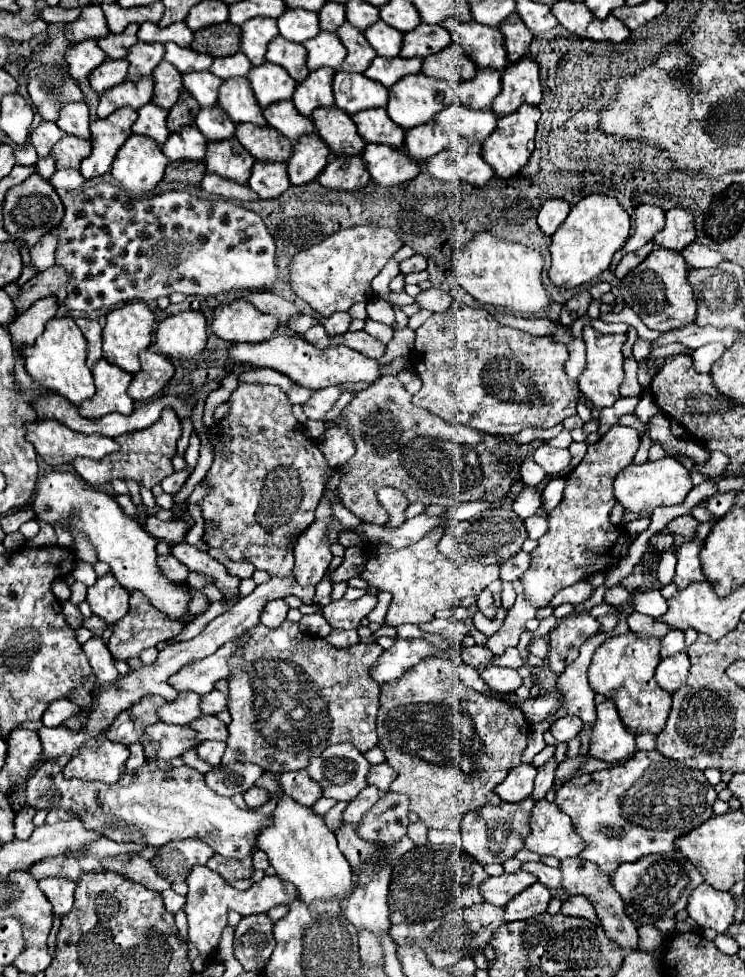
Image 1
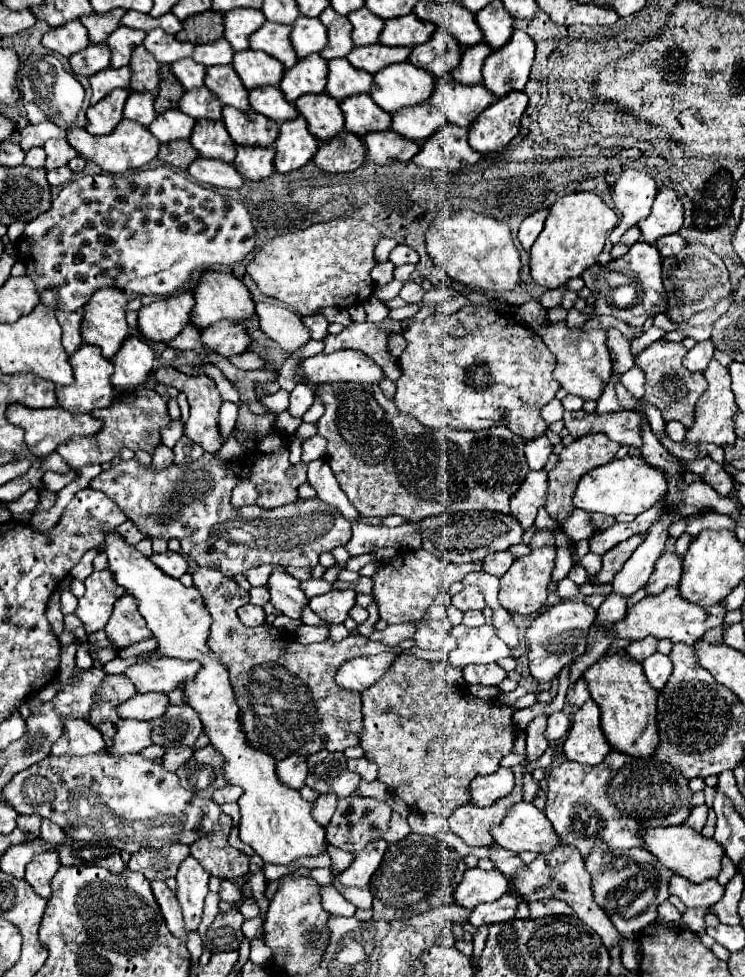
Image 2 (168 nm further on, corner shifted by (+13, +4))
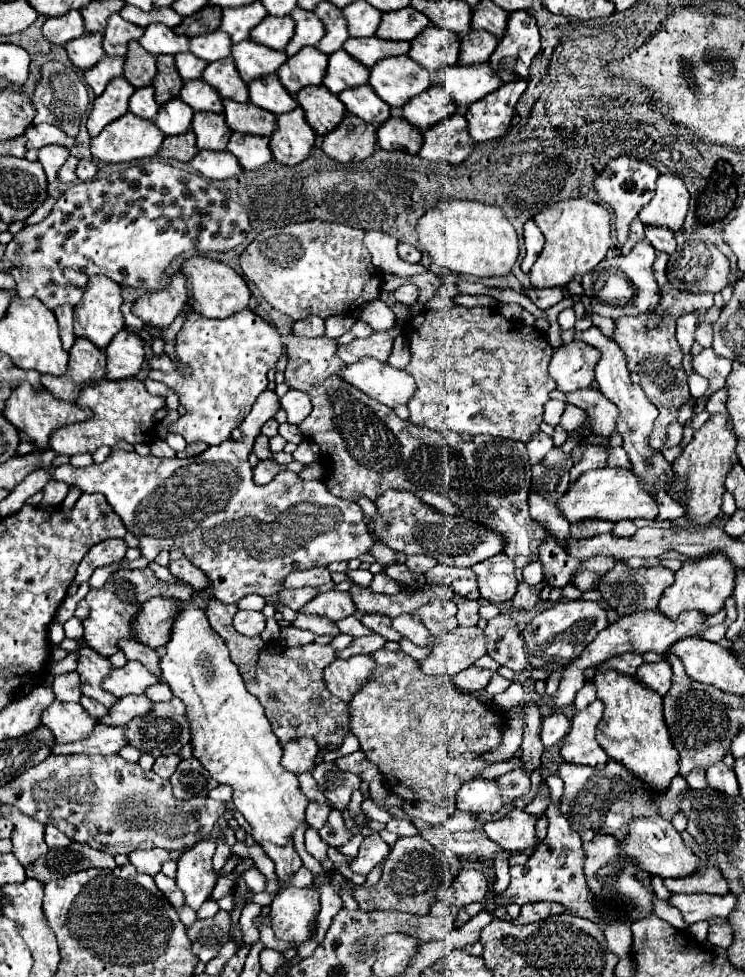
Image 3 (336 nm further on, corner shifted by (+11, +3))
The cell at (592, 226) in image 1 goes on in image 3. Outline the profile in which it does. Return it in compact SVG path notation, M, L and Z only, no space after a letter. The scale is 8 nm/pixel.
M587 198L555 202L553 206L541 210L533 220L545 236L543 252L529 272L533 288L563 288L575 276L583 276L593 270L611 248L611 214L601 204Z

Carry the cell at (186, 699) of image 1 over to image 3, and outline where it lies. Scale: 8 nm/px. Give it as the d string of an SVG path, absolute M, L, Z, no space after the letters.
M123 696L101 722L107 726L127 726L135 716L145 716L151 712L151 706L153 702L147 700L147 696Z

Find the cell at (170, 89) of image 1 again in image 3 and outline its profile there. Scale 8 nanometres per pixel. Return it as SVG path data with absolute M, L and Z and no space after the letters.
M129 42L127 44L129 52L125 58L125 78L135 86L135 88L143 88L149 86L155 72L157 72L157 58L153 54L149 54L139 42Z

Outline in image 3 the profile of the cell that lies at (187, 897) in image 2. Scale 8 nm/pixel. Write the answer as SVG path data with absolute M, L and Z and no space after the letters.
M203 840L191 850L185 850L183 856L177 860L177 886L185 894L185 904L195 912L205 900L209 900L217 882L217 874L213 872L211 864L213 852L215 842Z

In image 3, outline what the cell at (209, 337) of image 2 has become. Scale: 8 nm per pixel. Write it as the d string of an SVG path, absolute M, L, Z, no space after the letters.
M243 310L223 320L209 320L191 312L177 334L175 352L183 364L193 368L189 376L183 376L179 370L173 374L163 374L159 370L149 372L151 380L163 382L175 390L179 402L187 408L187 414L169 430L181 434L189 444L205 442L213 446L231 436L231 430L243 422L257 396L267 388L267 372L283 354L283 338L251 310Z

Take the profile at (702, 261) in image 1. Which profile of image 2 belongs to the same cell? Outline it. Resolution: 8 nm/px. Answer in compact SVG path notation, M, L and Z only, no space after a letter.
M671 233L671 235L663 235L655 241L655 247L659 249L661 257L671 257L671 255L677 255L679 251L685 249L685 239L679 235L679 233Z

